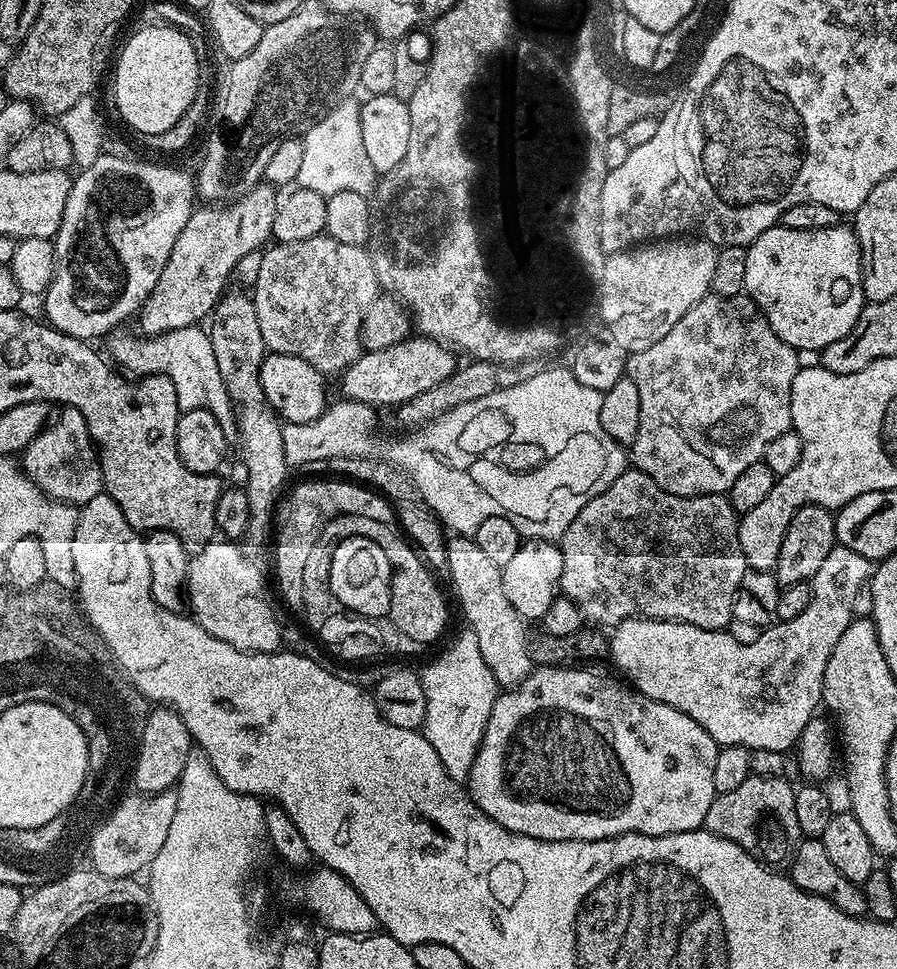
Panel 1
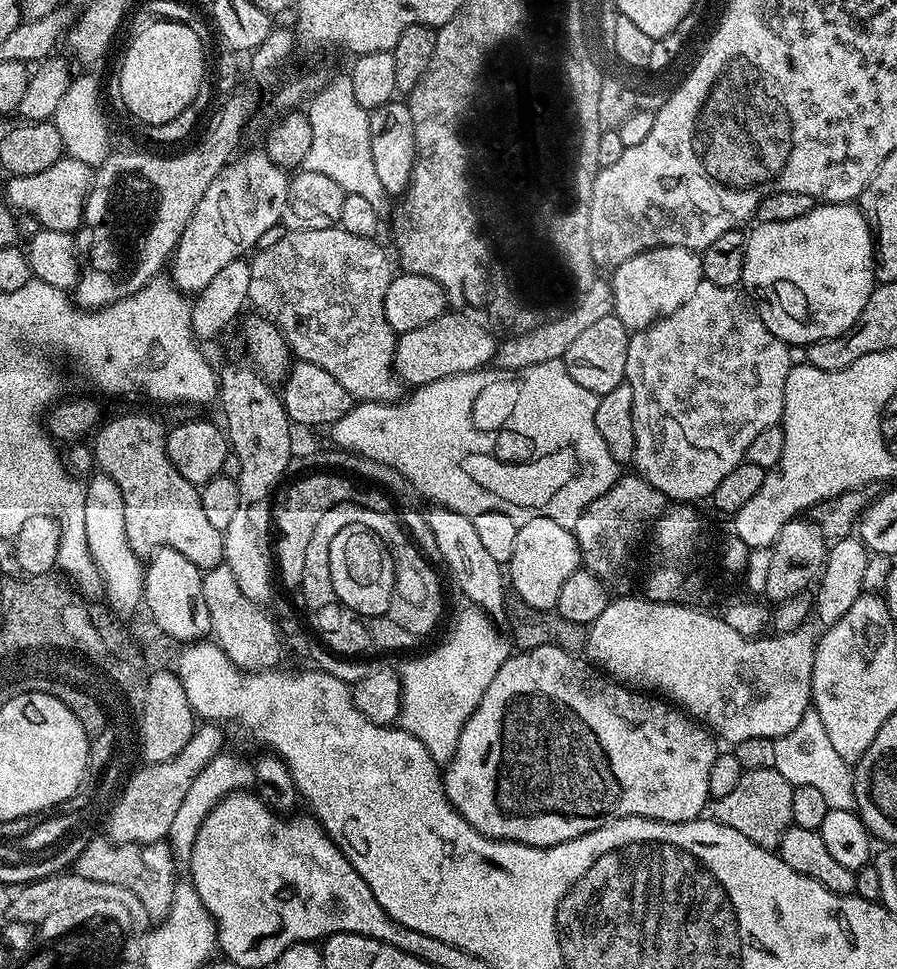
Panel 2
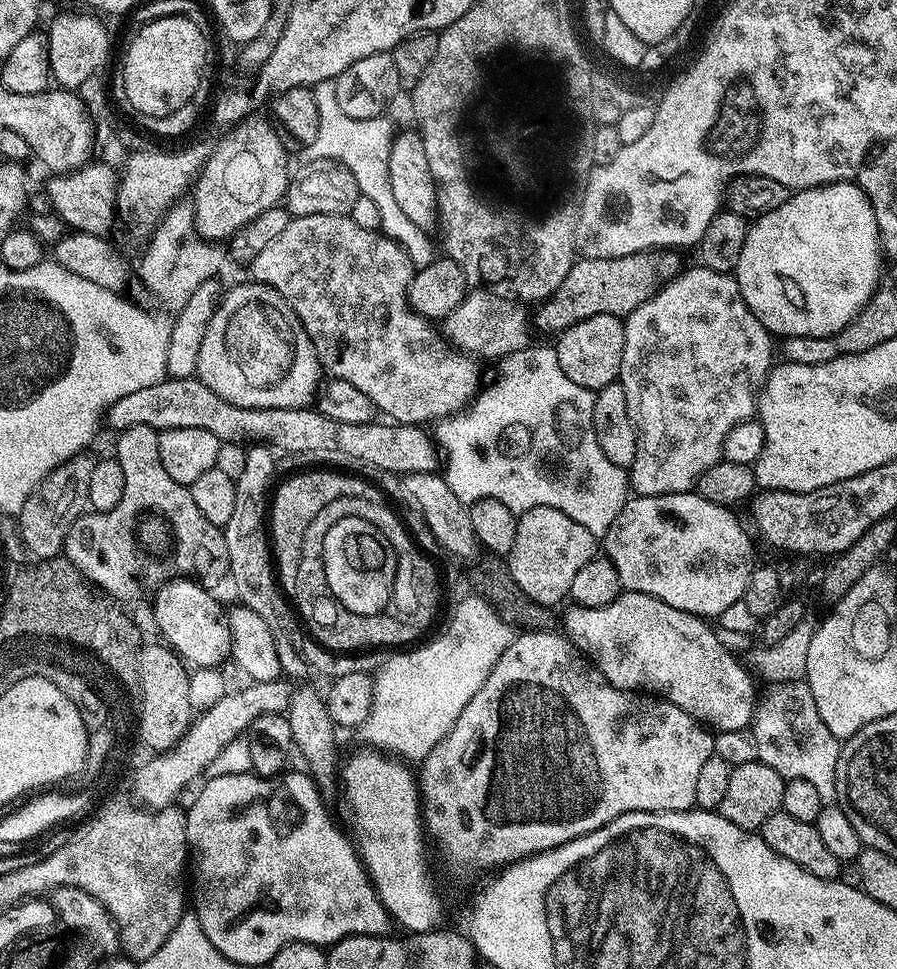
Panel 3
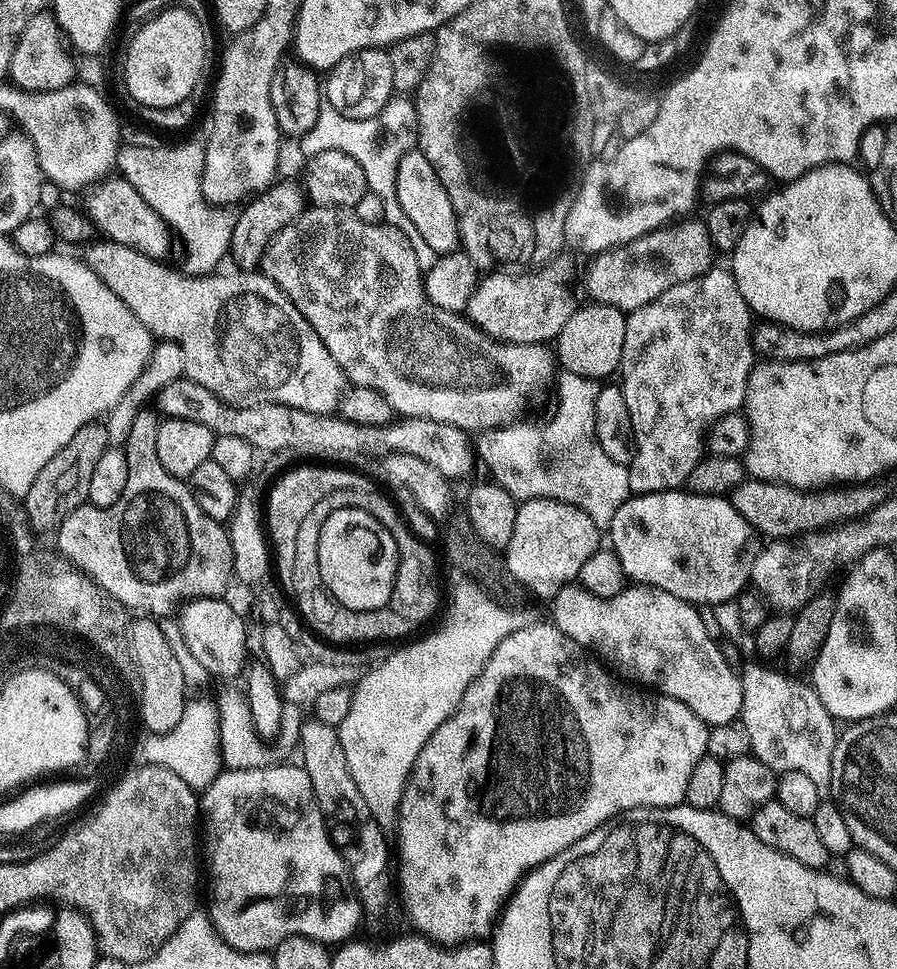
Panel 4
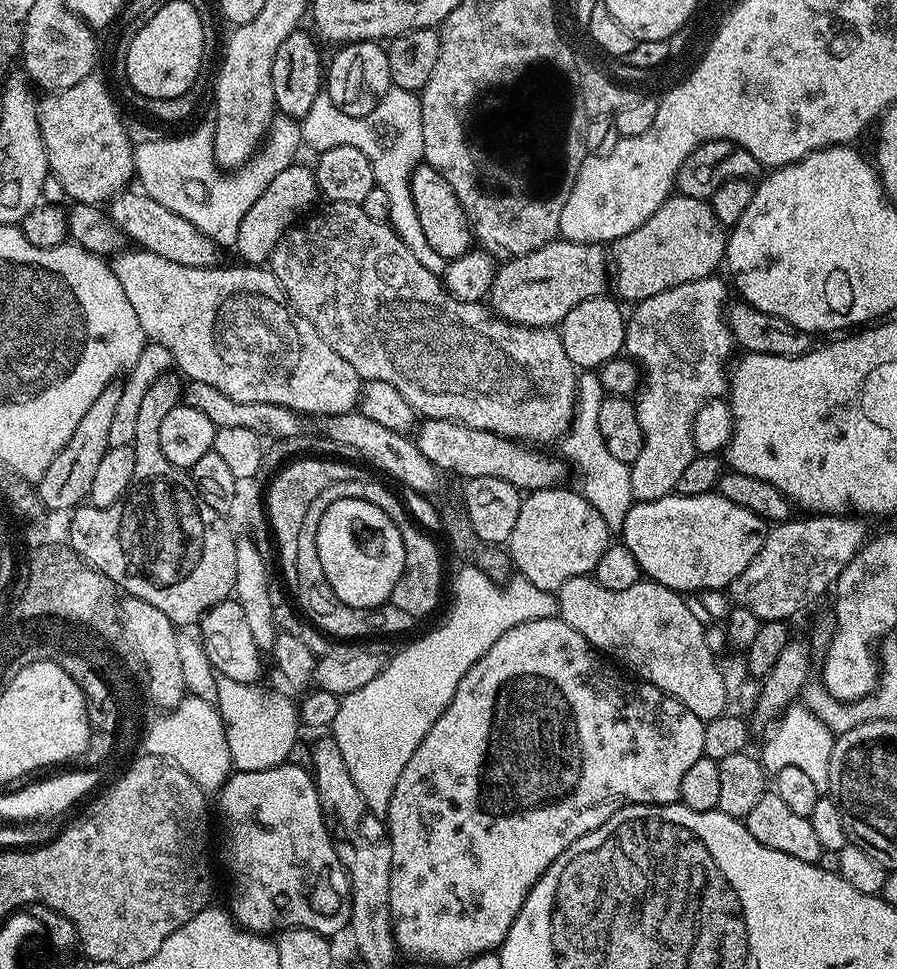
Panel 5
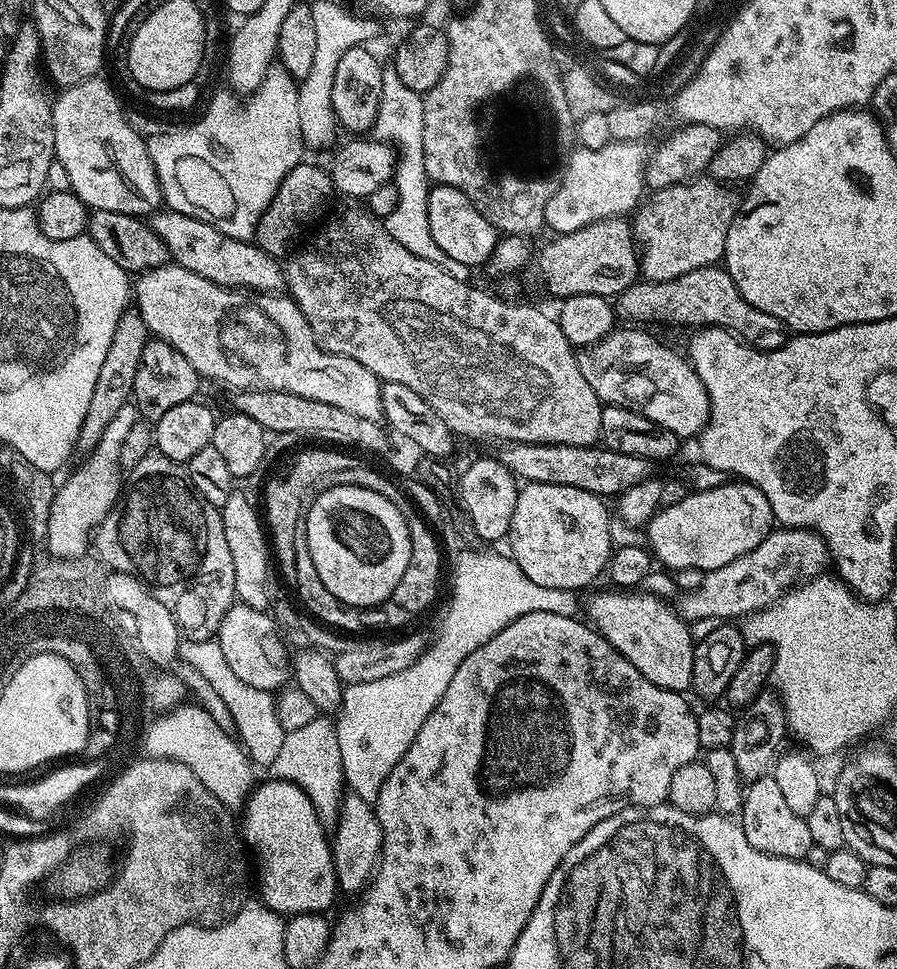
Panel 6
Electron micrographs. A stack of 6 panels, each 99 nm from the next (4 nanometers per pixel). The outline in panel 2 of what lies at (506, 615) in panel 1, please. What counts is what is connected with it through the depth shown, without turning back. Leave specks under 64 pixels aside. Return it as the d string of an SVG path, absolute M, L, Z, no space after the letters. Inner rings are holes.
M432 506L429 509L426 512L428 525L438 542L440 560L452 571L457 586L464 591L464 596L468 599L467 603L479 608L481 612L487 612L489 617L503 617L506 612L506 595L504 596L506 572L501 564L494 562L494 557L486 551L482 541L478 539L472 517L439 506Z

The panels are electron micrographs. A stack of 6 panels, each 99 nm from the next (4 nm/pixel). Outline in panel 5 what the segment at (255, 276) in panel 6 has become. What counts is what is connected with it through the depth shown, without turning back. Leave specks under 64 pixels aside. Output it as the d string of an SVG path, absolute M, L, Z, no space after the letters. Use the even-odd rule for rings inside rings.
M125 190L112 197L106 211L112 221L124 231L125 237L132 240L137 249L158 254L158 258L166 258L170 262L178 262L178 266L194 266L195 268L215 268L221 263L221 249L202 230L191 224L182 214L174 214L174 210L166 210L162 202L154 202L143 190Z

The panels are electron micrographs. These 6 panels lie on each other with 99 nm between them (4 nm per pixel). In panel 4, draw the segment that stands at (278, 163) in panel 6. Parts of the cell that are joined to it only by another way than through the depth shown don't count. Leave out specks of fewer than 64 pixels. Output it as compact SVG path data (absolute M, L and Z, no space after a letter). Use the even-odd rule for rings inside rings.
M199 143L176 144L173 148L143 148L128 144L128 152L124 152L124 156L116 156L116 168L121 164L124 168L119 175L128 180L142 198L146 198L149 206L178 237L179 243L180 240L184 243L183 271L189 276L215 273L221 267L220 259L228 256L230 234L236 218L231 211L213 210L202 194L203 147Z

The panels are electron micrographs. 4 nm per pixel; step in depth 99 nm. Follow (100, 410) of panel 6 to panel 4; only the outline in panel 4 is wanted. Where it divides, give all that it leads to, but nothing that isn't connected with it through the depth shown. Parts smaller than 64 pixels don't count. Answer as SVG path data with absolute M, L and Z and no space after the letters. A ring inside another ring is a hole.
M93 422L78 430L78 434L74 434L74 438L70 438L70 442L66 442L66 446L62 446L62 450L58 450L58 454L54 454L54 458L50 458L50 462L46 462L42 470L38 470L34 486L30 486L30 490L22 498L22 505L33 533L55 533L61 522L87 501L92 471L101 460L102 454L106 454L108 447L108 435L103 423Z

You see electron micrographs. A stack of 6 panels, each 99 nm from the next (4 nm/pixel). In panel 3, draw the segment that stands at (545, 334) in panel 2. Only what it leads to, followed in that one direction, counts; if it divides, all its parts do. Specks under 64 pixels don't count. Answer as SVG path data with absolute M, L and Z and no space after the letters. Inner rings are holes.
M639 252L622 258L577 259L556 292L535 309L535 331L537 328L540 332L559 334L582 318L590 318L594 314L628 316L651 295L652 284L656 280L656 264L652 258L649 253Z

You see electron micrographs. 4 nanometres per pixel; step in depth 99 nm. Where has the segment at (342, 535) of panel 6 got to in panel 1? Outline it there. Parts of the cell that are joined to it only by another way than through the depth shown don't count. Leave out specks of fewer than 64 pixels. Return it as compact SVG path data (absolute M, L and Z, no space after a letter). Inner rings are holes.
M351 536L337 544L330 562L330 596L337 600L341 609L362 617L387 617L391 604L392 568L386 560L386 550L367 536Z

